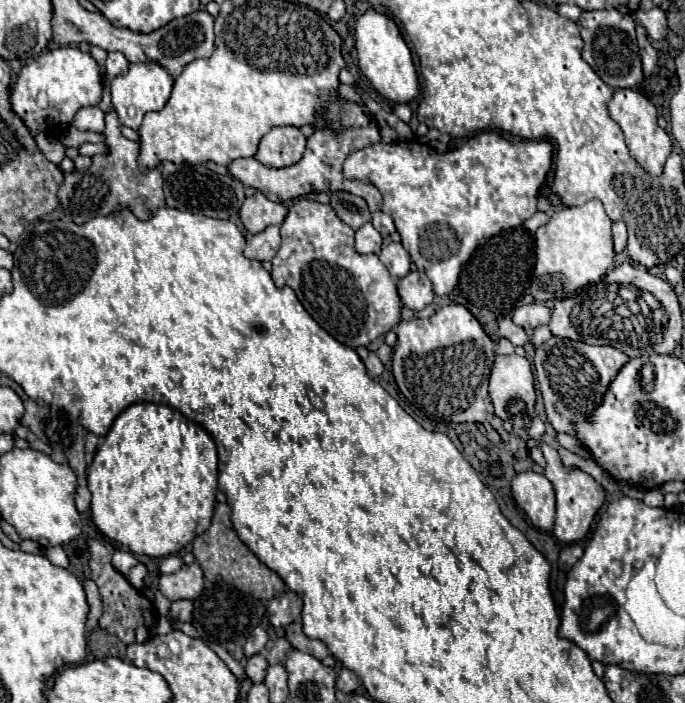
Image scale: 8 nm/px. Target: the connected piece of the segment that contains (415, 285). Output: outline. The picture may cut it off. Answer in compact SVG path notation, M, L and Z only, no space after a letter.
M409 272L399 280L399 296L403 304L411 310L423 310L433 302L433 284L423 272Z

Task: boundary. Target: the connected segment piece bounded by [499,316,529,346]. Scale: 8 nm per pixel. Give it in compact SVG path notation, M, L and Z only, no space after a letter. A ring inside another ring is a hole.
M509 316L499 322L499 336L511 340L515 346L523 346L529 340L527 334L525 334L525 330L521 326L513 324L513 320Z

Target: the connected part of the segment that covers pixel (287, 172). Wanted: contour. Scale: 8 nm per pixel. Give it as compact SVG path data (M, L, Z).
M371 122L371 124L363 126L363 128L345 130L341 134L333 134L331 130L319 126L319 128L315 128L315 134L307 140L307 150L305 150L303 158L297 164L293 164L289 168L269 168L269 166L263 166L255 158L241 158L241 160L233 160L227 166L227 172L229 172L229 176L233 176L239 182L243 182L245 186L251 186L251 188L259 190L261 194L265 194L273 202L293 200L293 198L309 194L309 192L345 190L345 192L351 192L351 194L357 194L357 196L365 198L369 208L371 208L371 212L375 212L381 206L381 192L373 184L347 180L343 176L343 162L355 150L361 150L361 148L365 148L369 144L377 144L379 140L381 140L381 136L379 136L379 128L377 128L375 122Z

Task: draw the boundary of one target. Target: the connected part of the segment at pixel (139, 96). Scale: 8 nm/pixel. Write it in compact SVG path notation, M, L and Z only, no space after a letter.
M143 62L143 64L131 64L129 72L123 76L117 76L111 82L111 96L113 96L113 108L119 116L119 122L123 126L129 126L133 130L139 130L141 120L147 112L155 112L155 110L163 110L163 106L167 104L169 96L171 96L171 88L173 88L173 78L167 74L167 70L163 66L159 66L157 62Z

